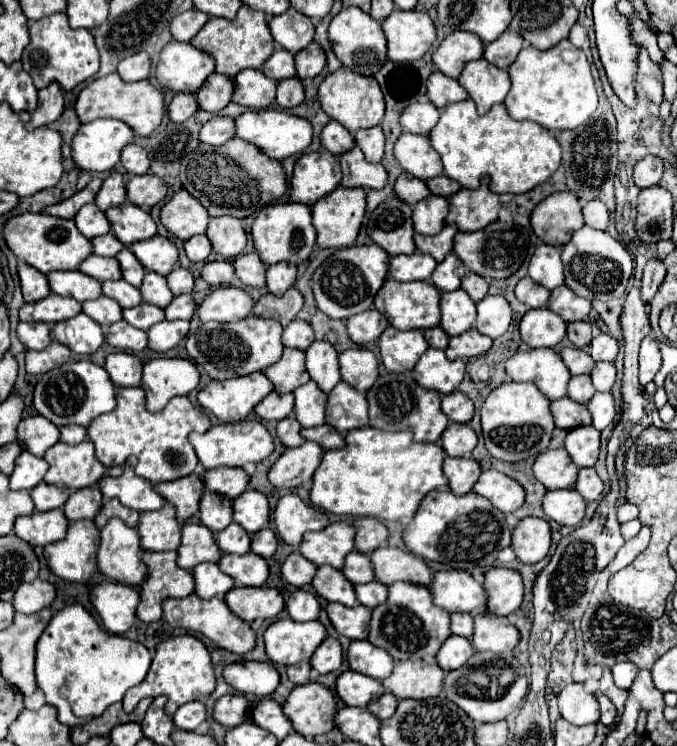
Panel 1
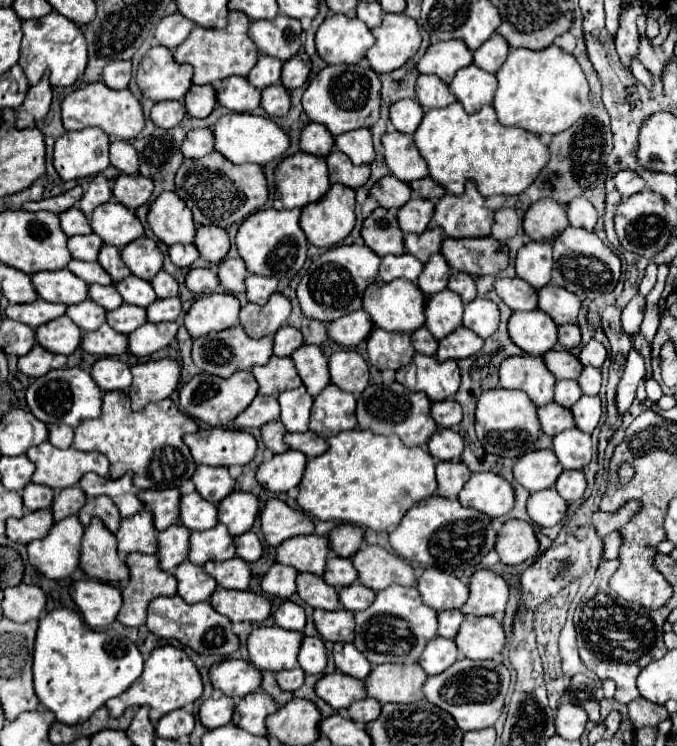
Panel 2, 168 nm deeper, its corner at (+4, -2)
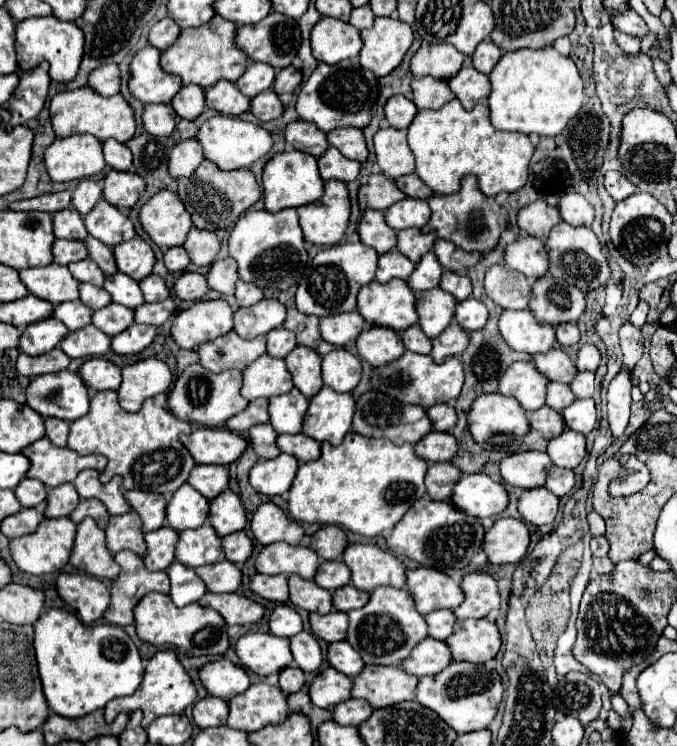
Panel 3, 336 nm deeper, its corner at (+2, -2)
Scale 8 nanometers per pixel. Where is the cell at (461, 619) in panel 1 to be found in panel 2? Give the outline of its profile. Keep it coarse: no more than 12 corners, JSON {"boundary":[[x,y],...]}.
{"boundary":[[459,611],[439,613],[439,635],[455,639],[465,615]]}

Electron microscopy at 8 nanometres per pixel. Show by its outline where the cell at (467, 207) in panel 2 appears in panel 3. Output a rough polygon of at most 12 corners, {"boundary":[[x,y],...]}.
{"boundary":[[475,175],[429,197],[425,229],[465,251],[497,245],[507,217]]}

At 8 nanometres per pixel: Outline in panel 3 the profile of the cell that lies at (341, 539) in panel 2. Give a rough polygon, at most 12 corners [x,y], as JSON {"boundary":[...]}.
{"boundary":[[337,525],[321,527],[309,541],[321,559],[339,559],[347,535]]}

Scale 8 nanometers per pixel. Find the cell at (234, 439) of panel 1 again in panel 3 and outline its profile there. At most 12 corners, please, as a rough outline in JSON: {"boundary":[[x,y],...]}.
{"boundary":[[195,429],[181,441],[196,464],[231,465],[249,447],[227,429]]}

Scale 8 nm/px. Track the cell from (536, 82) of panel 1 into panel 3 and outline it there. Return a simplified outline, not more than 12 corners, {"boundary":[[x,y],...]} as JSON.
{"boundary":[[551,45],[503,53],[489,79],[501,131],[559,135],[585,97]]}

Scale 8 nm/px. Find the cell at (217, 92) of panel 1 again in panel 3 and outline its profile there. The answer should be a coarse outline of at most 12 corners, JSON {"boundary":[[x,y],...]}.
{"boundary":[[185,85],[171,101],[177,115],[197,119],[205,89]]}

